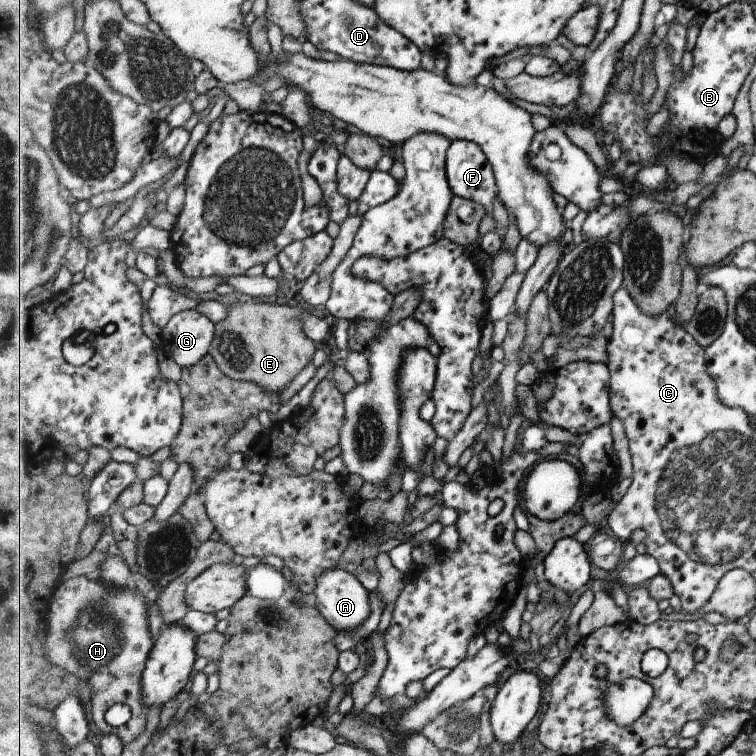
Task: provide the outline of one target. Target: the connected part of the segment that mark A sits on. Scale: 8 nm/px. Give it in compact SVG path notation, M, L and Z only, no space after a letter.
M331 568L327 570L319 580L317 588L313 592L313 597L318 610L328 620L329 624L337 632L355 632L361 628L361 624L369 618L371 613L371 600L369 600L369 591L361 583L356 574L351 574L345 570Z

